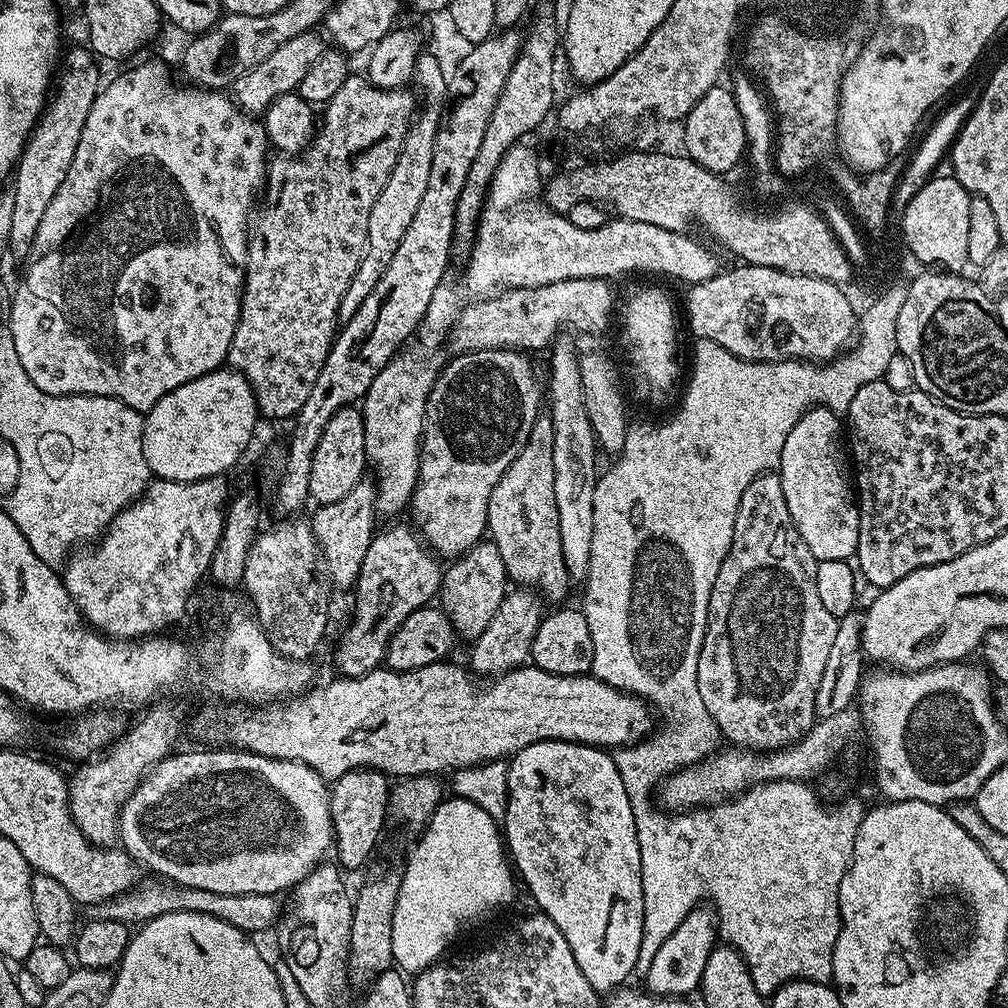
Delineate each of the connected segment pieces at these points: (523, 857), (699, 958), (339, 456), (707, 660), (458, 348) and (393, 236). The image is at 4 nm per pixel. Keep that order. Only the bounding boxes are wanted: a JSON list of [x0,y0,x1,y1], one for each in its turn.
[[502,740,644,994],[643,906,718,997],[308,406,366,505],[696,471,838,752],[446,278,617,354],[339,50,448,322]]

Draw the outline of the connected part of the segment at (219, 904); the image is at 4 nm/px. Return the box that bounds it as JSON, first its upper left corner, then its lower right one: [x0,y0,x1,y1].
[95,882,282,934]

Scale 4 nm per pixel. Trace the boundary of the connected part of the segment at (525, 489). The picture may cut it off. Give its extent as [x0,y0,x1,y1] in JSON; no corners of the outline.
[486,415,570,601]

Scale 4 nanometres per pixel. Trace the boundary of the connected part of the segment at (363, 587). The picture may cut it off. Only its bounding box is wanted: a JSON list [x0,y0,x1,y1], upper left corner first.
[336,524,441,677]

